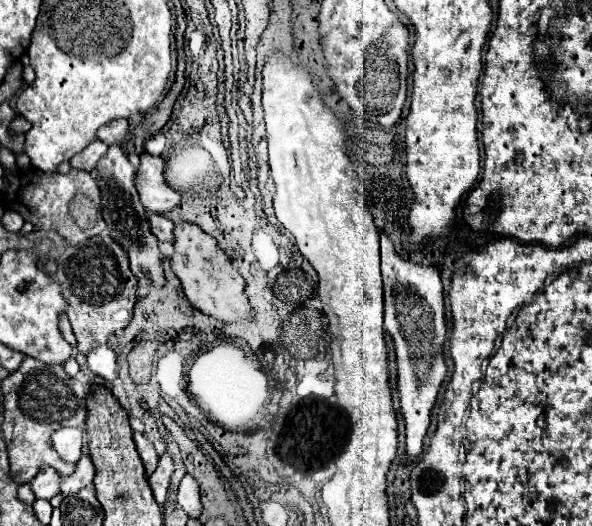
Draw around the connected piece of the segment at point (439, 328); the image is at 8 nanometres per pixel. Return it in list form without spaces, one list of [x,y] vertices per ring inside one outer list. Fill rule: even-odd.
[[[380,235],[382,251],[382,277],[384,277],[384,329],[392,335],[396,343],[396,361],[398,361],[398,393],[400,407],[406,421],[406,453],[408,461],[414,461],[422,453],[422,439],[430,427],[430,411],[436,403],[438,389],[446,375],[446,363],[442,355],[442,343],[446,341],[446,319],[444,319],[444,293],[436,267],[422,267],[410,261],[404,261],[396,251],[388,235]]]

